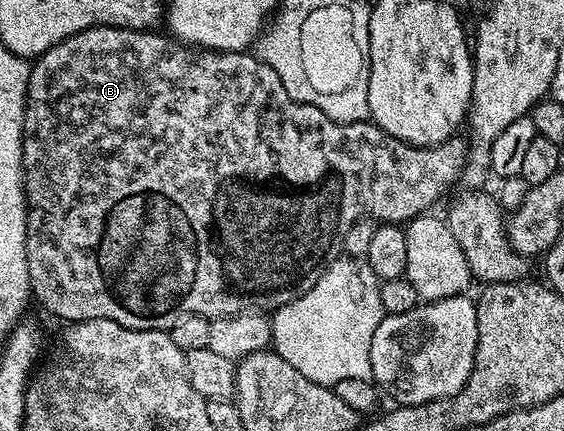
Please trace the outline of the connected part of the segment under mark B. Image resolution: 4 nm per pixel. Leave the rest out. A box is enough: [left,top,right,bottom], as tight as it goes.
[21,25,471,331]

